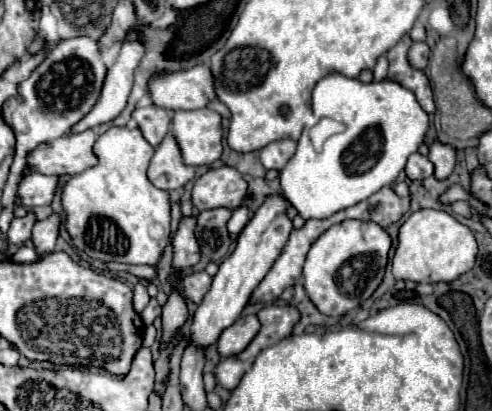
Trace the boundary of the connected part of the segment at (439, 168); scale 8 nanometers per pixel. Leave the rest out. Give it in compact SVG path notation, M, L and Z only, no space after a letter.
M434 140L434 142L430 144L430 154L428 154L428 158L430 158L430 162L434 164L434 168L436 168L434 174L436 174L438 178L446 178L446 176L452 174L454 164L456 164L456 152L454 152L452 146L442 144L440 140Z

